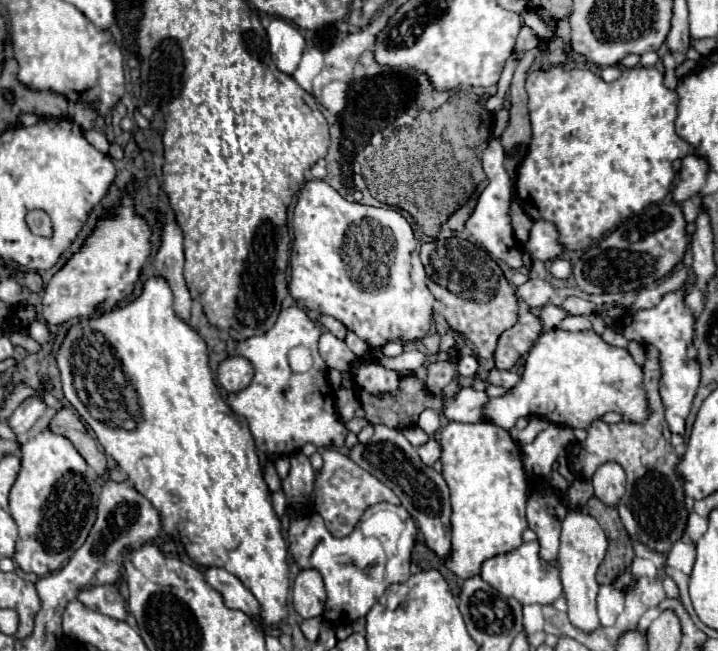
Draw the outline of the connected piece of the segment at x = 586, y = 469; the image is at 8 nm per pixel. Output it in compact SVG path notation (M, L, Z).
M648 346L646 348L646 364L644 364L644 390L648 400L650 416L644 422L618 422L606 424L596 420L588 428L588 438L584 442L576 442L570 448L570 464L578 478L590 480L598 462L618 462L626 476L626 494L620 500L620 518L624 528L628 530L632 540L642 540L644 544L652 546L658 552L666 552L676 544L686 530L688 512L684 506L684 492L682 484L676 478L676 464L678 456L670 444L670 430L664 420L662 400L658 394L658 380L660 380L660 364L658 364L658 350Z

